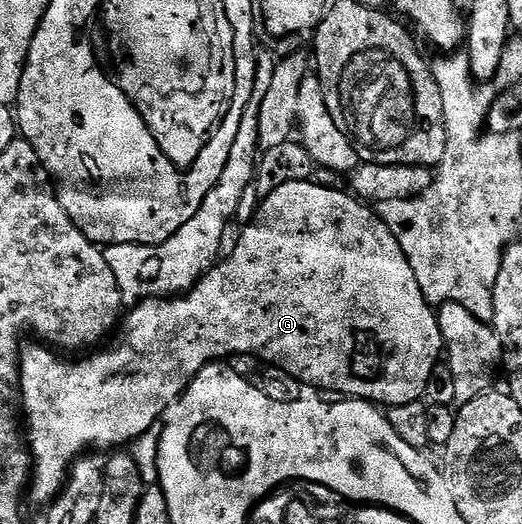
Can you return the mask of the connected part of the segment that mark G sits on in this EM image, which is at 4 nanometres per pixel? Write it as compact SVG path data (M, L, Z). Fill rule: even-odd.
M313 180L289 183L271 192L258 206L256 217L241 230L243 231L241 239L238 240L237 247L230 252L226 262L218 261L213 269L209 270L184 296L148 298L146 302L136 303L130 309L133 311L130 314L128 311L124 315L123 325L120 327L121 339L110 350L105 350L102 354L87 358L83 362L73 363L56 358L61 356L54 353L48 345L22 345L21 405L23 422L27 427L27 445L31 451L31 498L37 502L45 502L44 504L52 503L60 495L73 463L86 453L85 446L90 446L93 449L90 451L93 452L105 452L101 450L113 452L137 442L166 417L167 411L184 394L189 383L196 378L204 366L220 363L228 359L225 358L228 354L250 354L253 358L262 358L263 361L270 362L268 364L270 367L287 372L306 386L313 387L314 391L330 390L333 393L330 395L372 402L381 408L402 406L424 399L427 380L431 380L431 372L443 358L437 310L424 299L419 283L415 280L415 273L411 270L411 264L407 262L403 249L396 243L387 225L377 215L376 209L370 208L352 193L344 194L341 190L332 190L329 186L316 186L315 183L316 181Z

